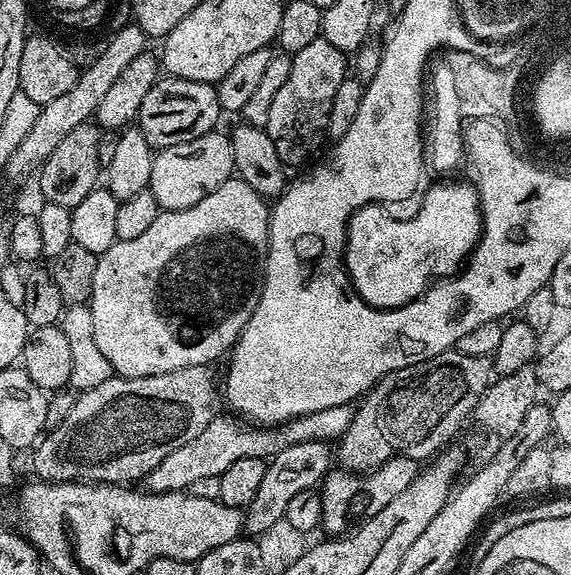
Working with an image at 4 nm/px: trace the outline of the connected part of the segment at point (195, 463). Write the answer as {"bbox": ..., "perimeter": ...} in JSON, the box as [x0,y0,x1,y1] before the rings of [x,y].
{"bbox":[141,406,353,493],"perimeter":[[[350,406],[334,407],[333,409],[323,409],[312,415],[302,415],[300,419],[292,419],[289,423],[274,427],[252,425],[246,421],[240,421],[230,414],[227,414],[228,416],[223,415],[223,413],[216,414],[215,418],[209,421],[209,425],[205,425],[205,429],[201,429],[201,433],[197,433],[197,437],[193,437],[193,441],[181,445],[181,449],[173,449],[173,453],[169,453],[169,457],[165,457],[165,461],[161,461],[161,465],[157,465],[157,469],[150,471],[141,481],[142,486],[153,493],[187,491],[194,488],[191,486],[198,479],[218,480],[219,475],[225,473],[225,469],[229,469],[229,465],[233,465],[233,461],[241,461],[241,457],[257,457],[267,461],[281,449],[285,449],[289,445],[297,445],[301,441],[317,441],[318,439],[337,441],[343,436],[345,429],[349,429],[352,414],[353,411]]]}

